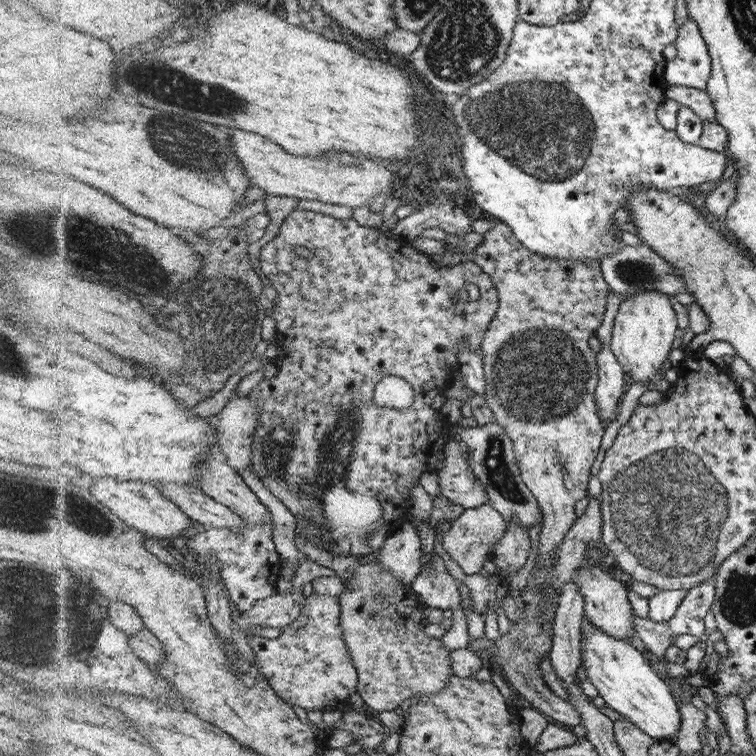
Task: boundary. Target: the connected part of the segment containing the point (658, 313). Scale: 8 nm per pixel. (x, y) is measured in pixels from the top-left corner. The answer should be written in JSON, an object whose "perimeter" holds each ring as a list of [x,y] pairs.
{"perimeter":[[[644,292],[626,296],[626,301],[620,304],[618,314],[614,321],[612,332],[612,353],[624,372],[636,382],[651,382],[655,380],[664,360],[670,354],[674,332],[678,330],[678,320],[674,308],[668,300],[668,294]]]}

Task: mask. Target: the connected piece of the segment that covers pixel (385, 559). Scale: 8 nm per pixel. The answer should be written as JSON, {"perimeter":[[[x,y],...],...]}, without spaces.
{"perimeter":[[[395,532],[383,542],[378,552],[374,562],[396,575],[405,588],[410,588],[422,565],[421,538],[418,534]]]}

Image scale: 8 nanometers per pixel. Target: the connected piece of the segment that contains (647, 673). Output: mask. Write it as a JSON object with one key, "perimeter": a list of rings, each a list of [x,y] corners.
{"perimeter":[[[585,618],[581,637],[581,660],[587,674],[586,682],[591,682],[598,689],[608,707],[632,721],[653,739],[674,739],[677,742],[683,717],[679,713],[674,694],[667,682],[648,665],[642,653],[630,645],[630,642],[611,636]]]}

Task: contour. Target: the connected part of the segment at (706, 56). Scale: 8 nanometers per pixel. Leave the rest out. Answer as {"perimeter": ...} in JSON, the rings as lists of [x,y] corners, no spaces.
{"perimeter":[[[690,17],[679,26],[679,36],[673,44],[677,48],[677,55],[668,61],[667,80],[669,85],[688,87],[706,91],[711,80],[712,60],[710,49],[700,32],[699,25]]]}

